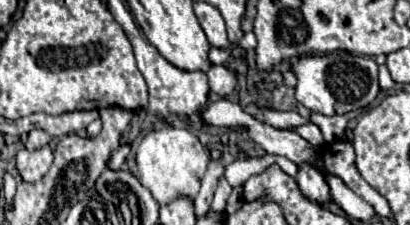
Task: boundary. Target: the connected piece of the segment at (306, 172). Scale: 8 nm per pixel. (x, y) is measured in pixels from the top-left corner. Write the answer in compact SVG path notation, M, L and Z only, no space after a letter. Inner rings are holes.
M309 162L299 164L299 172L297 172L295 180L297 180L297 184L299 184L301 194L303 194L307 200L317 202L317 204L321 204L321 206L333 202L331 190L329 190L329 186L327 186L327 176L325 176L321 170L317 170L313 164L309 164Z

